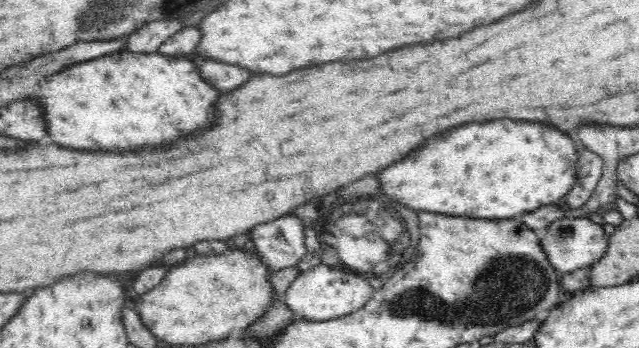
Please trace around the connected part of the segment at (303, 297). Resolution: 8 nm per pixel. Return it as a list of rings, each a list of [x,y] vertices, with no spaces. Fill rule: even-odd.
[[[316,265],[299,274],[287,288],[282,300],[298,319],[329,321],[339,319],[361,309],[373,295],[374,288],[361,275],[347,271],[342,266]]]

